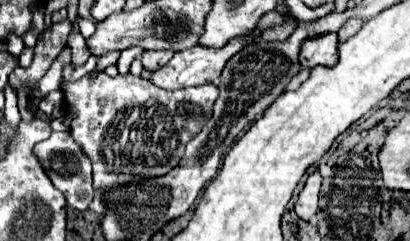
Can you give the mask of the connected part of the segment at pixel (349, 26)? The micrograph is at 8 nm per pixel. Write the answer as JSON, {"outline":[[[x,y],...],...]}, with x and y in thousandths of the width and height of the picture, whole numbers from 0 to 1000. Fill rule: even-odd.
{"outline":[[[871,75],[851,83],[851,91],[827,124],[827,174],[841,174],[841,166],[851,166],[856,149],[866,149],[866,141],[880,124],[885,100],[890,100],[890,91],[885,91],[885,83],[871,83]]]}

